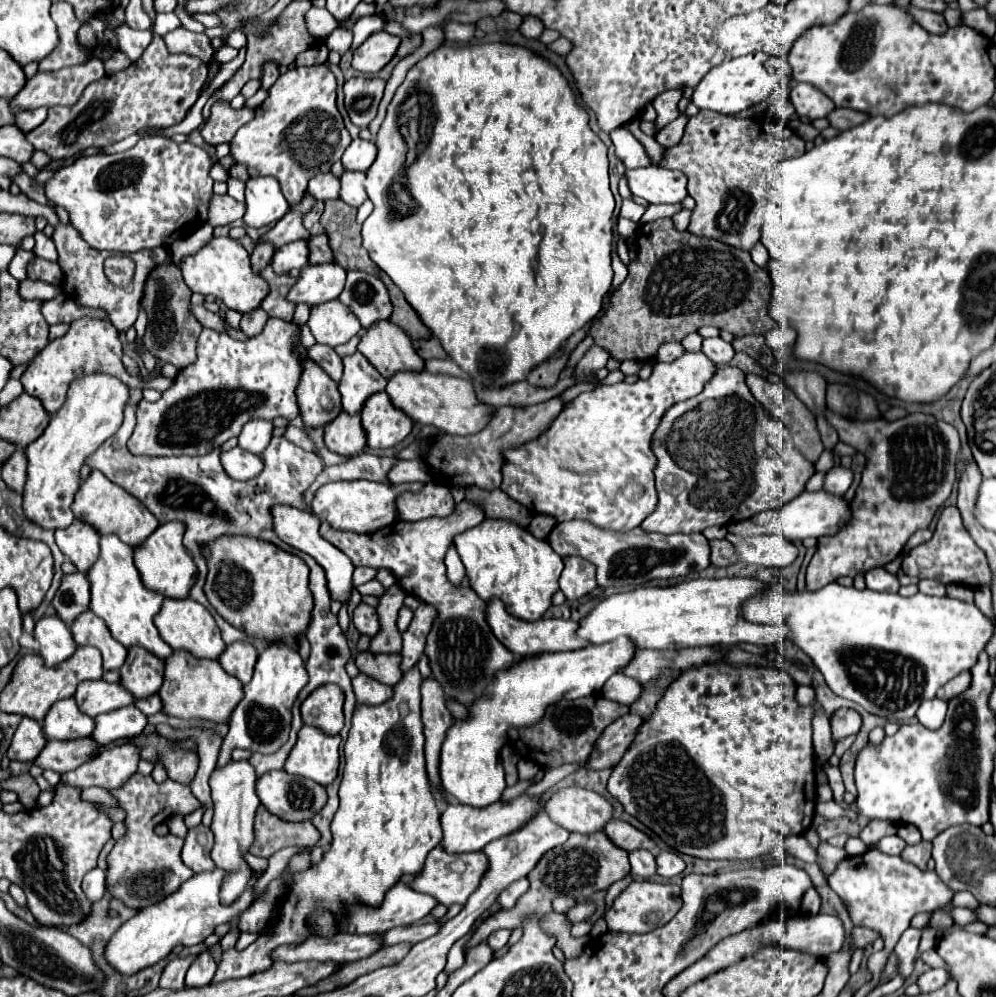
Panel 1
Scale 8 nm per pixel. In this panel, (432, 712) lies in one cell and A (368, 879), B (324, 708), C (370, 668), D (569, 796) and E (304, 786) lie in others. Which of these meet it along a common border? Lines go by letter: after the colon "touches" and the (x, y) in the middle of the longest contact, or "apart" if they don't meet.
A: touches (423, 735)
B: apart
C: apart
D: apart
E: apart

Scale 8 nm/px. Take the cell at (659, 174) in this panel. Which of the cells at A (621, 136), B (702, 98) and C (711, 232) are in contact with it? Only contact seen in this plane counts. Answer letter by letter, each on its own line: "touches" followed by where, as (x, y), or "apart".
A: touches (638, 166)
B: apart
C: touches (681, 171)

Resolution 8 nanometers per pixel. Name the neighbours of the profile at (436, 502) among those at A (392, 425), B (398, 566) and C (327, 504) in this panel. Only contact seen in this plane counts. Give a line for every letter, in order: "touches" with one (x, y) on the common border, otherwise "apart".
A: apart
B: touches (428, 517)
C: touches (405, 492)

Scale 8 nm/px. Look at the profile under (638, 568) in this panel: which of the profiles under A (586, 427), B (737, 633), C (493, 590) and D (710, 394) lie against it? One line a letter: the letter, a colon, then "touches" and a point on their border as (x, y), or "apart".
A: touches (599, 526)
B: touches (633, 587)
C: touches (552, 549)
D: touches (668, 534)

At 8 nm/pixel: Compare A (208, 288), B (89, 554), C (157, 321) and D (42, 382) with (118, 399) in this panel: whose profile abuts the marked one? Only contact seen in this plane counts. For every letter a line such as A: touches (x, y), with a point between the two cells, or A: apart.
A: apart
B: touches (66, 527)
C: apart
D: touches (87, 374)

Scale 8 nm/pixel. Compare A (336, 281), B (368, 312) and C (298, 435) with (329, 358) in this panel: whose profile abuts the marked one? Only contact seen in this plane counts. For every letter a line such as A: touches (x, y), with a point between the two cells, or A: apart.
A: apart
B: apart
C: apart

